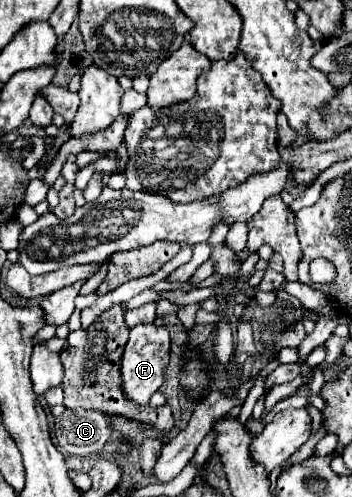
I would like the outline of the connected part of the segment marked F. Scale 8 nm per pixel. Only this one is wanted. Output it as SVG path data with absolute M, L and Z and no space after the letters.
M141 323L135 325L131 329L129 341L125 345L125 353L123 353L123 365L121 365L121 373L123 373L123 391L125 395L139 405L147 405L149 397L163 385L165 381L165 370L170 360L171 338L167 327L159 327L155 323Z

